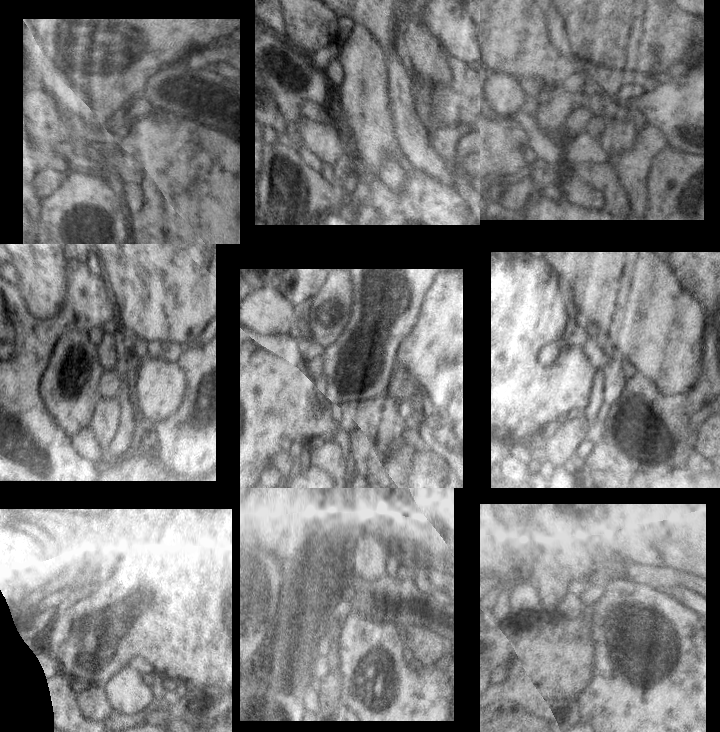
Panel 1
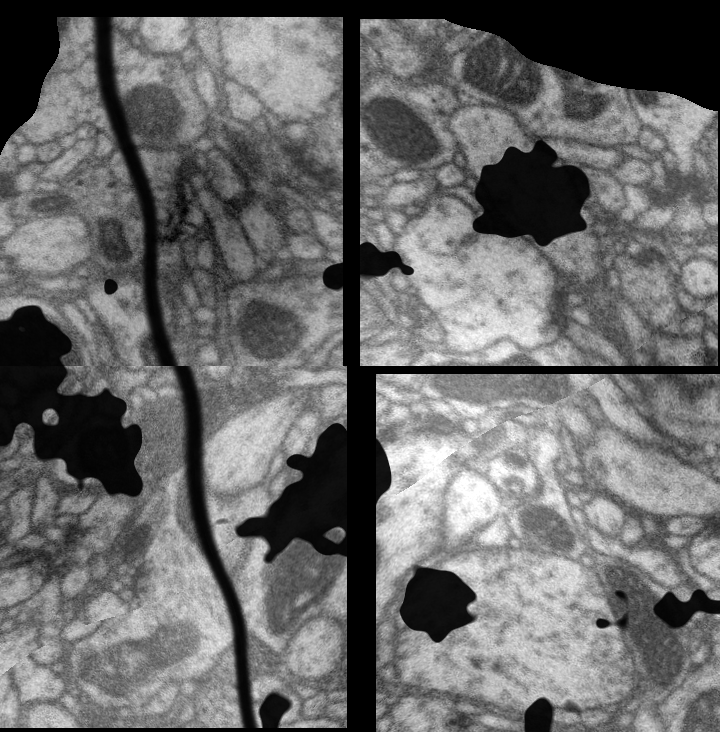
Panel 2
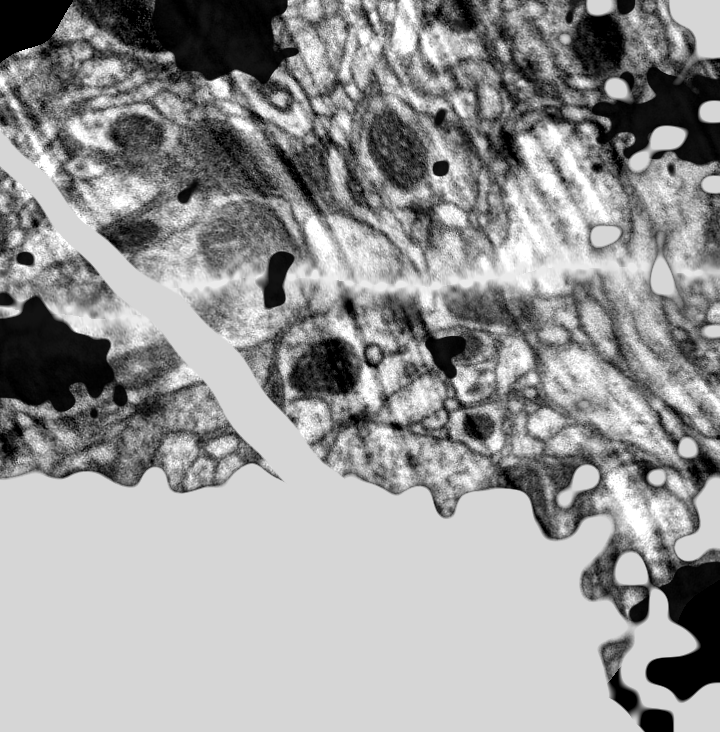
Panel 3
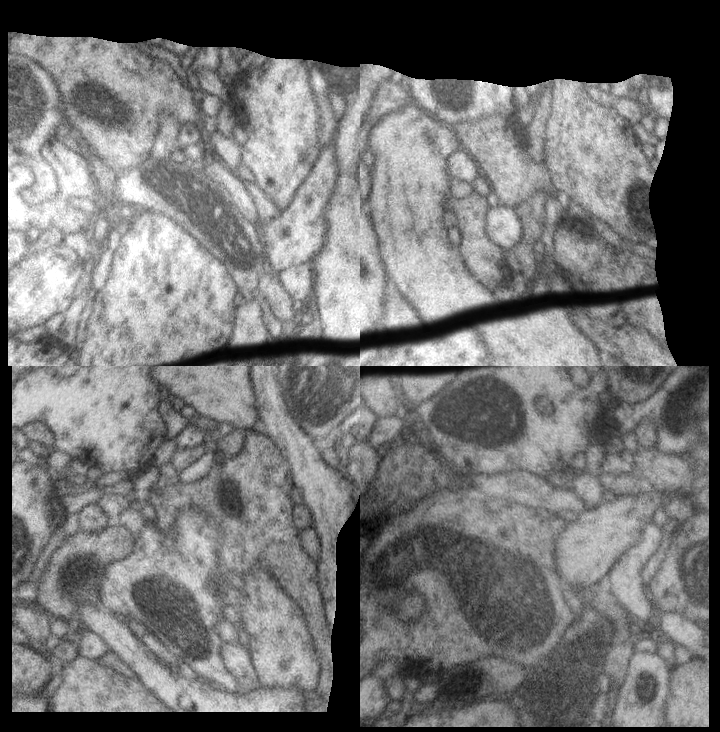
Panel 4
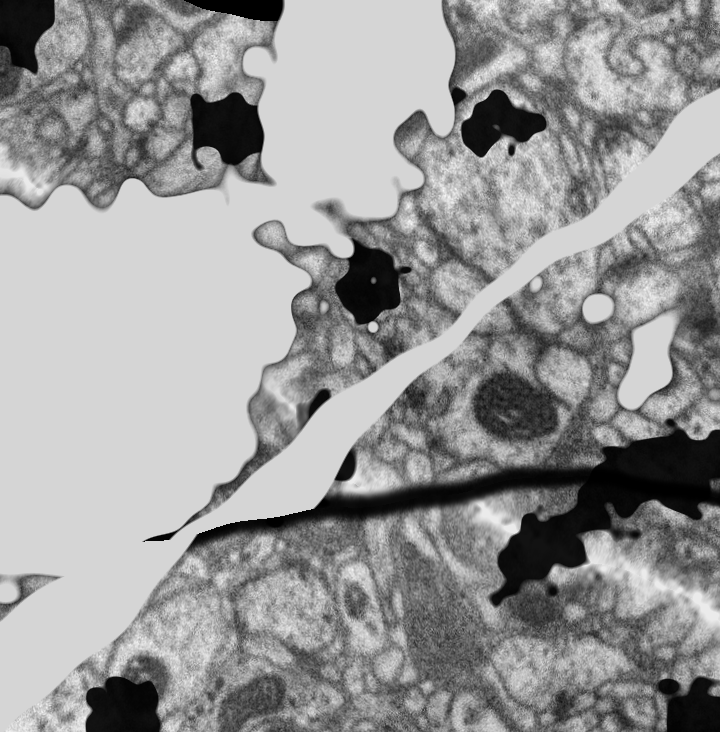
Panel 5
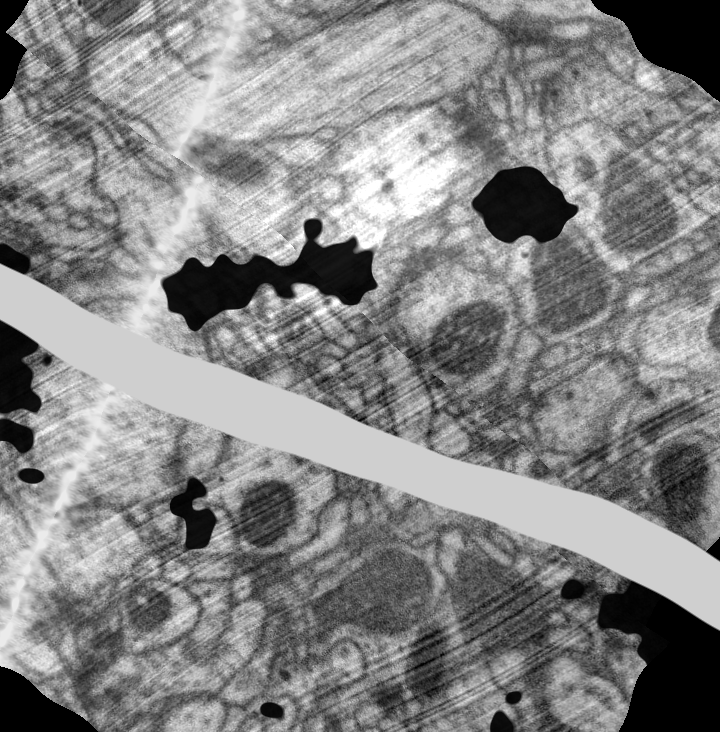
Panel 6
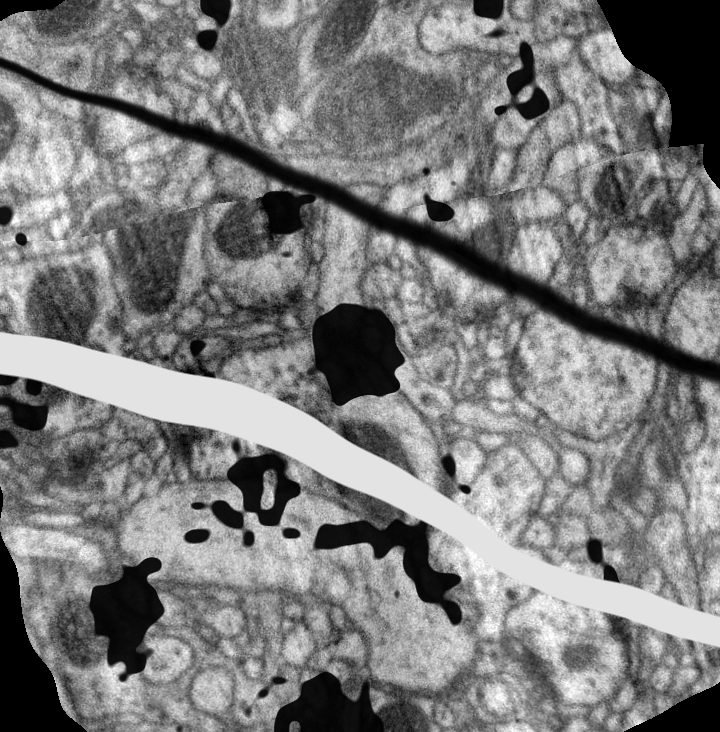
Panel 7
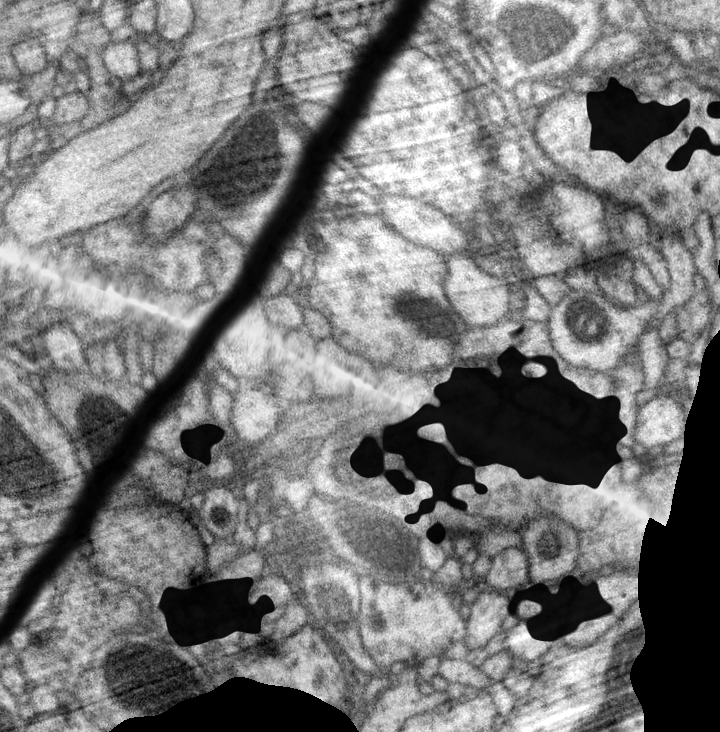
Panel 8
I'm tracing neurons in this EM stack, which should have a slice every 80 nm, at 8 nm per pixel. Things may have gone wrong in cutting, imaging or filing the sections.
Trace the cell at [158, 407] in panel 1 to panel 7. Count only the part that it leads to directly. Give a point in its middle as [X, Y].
[532, 256]

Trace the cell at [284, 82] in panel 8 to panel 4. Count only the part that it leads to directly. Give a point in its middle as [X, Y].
[299, 234]

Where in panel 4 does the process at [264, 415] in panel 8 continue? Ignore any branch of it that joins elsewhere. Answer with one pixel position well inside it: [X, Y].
[626, 580]

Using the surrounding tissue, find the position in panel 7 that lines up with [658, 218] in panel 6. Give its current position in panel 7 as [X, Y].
[51, 288]

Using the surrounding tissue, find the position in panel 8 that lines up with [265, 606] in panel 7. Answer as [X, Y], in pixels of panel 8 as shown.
[105, 103]

